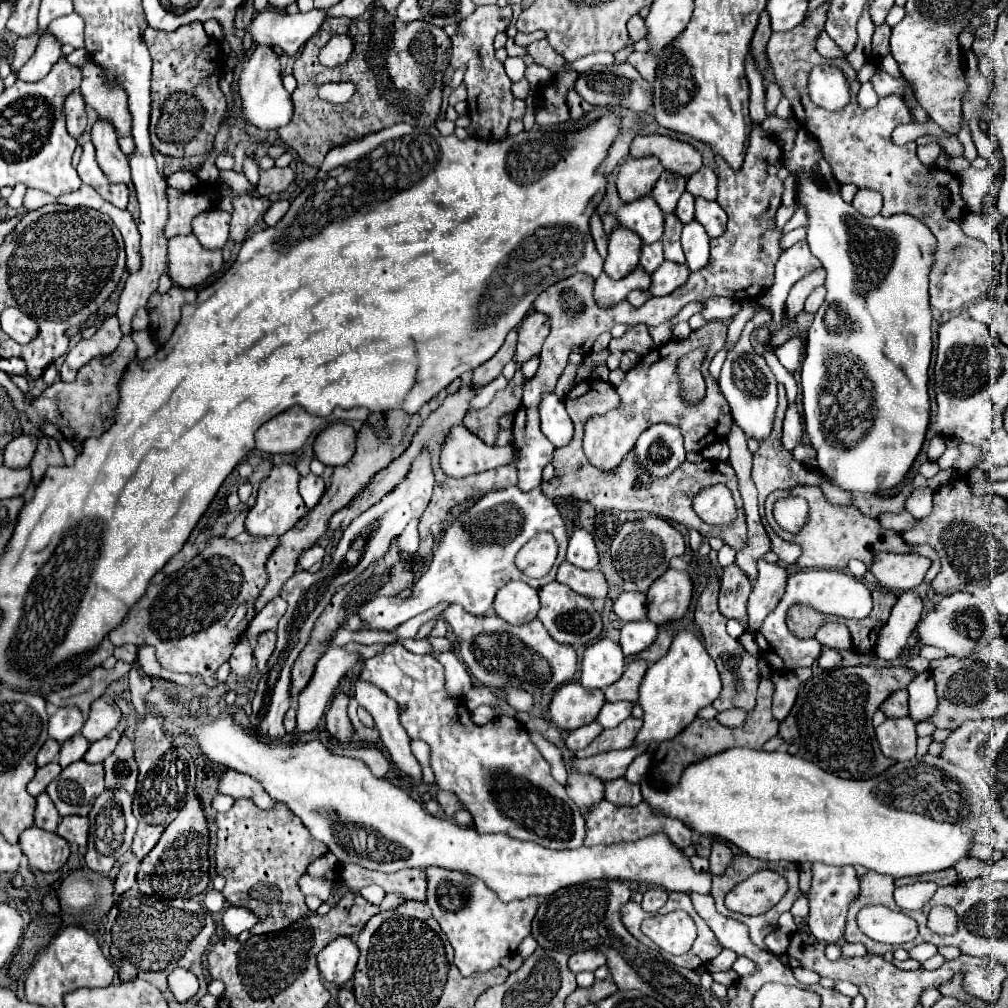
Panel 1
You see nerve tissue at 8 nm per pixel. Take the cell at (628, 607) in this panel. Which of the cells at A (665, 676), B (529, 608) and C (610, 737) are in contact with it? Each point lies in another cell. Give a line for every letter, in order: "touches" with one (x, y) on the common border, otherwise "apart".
A: apart
B: apart
C: apart

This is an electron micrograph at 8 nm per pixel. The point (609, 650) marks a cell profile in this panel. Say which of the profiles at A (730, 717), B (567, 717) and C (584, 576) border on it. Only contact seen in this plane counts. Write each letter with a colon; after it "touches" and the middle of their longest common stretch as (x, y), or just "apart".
A: apart
B: touches (590, 688)
C: apart

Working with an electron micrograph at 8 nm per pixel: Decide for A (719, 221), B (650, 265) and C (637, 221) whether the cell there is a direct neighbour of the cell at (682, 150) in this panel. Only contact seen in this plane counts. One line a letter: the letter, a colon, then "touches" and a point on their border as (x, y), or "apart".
A: apart
B: apart
C: apart

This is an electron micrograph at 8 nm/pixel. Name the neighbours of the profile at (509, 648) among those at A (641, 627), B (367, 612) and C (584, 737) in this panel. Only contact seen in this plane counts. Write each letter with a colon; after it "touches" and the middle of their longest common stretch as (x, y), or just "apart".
A: apart
B: touches (468, 612)
C: apart

